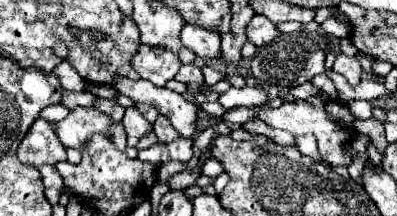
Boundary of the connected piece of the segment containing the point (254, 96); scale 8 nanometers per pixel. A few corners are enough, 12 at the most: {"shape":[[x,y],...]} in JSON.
{"shape":[[257,87],[231,89],[220,96],[225,109],[260,105],[268,100]]}

